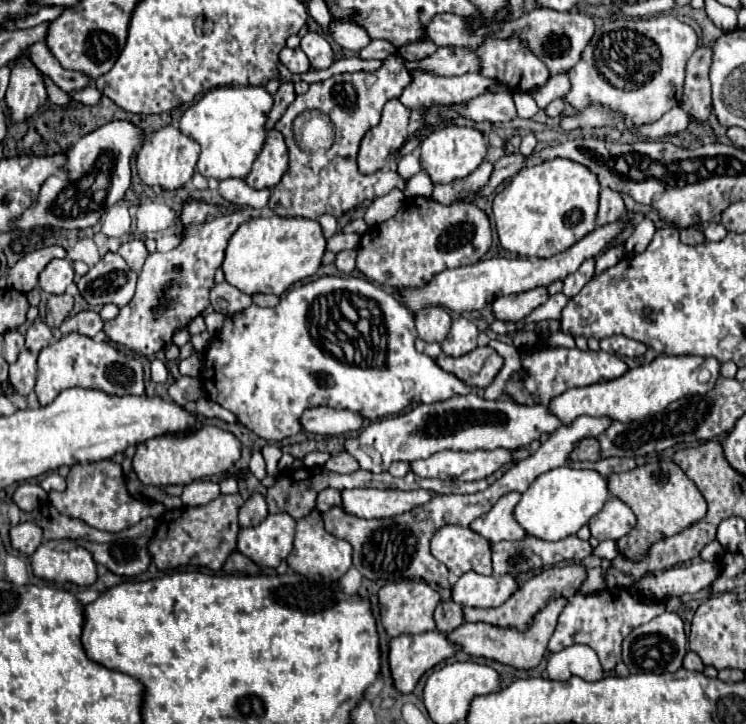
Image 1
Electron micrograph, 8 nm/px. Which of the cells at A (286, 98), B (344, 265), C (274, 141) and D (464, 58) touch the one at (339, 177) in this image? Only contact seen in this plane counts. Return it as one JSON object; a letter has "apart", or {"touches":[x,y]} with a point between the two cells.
{"A":{"touches":[284,111]},"B":"apart","C":{"touches":[287,156]},"D":{"touches":[404,65]}}

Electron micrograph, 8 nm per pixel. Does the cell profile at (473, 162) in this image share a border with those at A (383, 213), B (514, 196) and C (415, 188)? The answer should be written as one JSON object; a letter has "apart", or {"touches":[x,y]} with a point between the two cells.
{"A":"apart","B":"apart","C":{"touches":[428,176]}}

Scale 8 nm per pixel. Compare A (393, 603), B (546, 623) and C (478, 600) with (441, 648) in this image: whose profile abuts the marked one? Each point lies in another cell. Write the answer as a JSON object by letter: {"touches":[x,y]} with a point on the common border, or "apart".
{"A":{"touches":[413,633]},"B":{"touches":[451,642]},"C":"apart"}

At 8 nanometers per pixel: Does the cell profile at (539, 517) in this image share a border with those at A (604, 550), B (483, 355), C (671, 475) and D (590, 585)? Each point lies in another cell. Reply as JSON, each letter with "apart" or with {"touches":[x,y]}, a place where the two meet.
{"A":"apart","B":"apart","C":{"touches":[607,486]},"D":"apart"}

